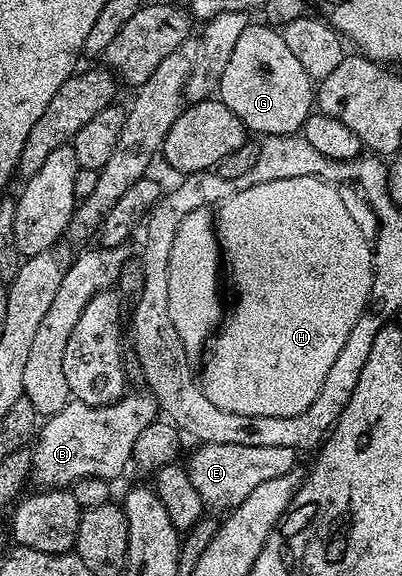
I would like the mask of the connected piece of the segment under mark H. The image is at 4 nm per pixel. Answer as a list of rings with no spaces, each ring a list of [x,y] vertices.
[[[290,176],[282,180],[266,180],[266,184],[254,184],[250,188],[246,188],[242,192],[238,192],[234,196],[223,199],[219,203],[220,218],[218,214],[218,237],[220,239],[220,252],[223,261],[232,269],[232,290],[236,293],[236,303],[230,306],[226,317],[221,321],[220,329],[216,331],[214,337],[210,342],[210,349],[207,351],[208,359],[204,362],[204,378],[202,374],[202,385],[204,388],[204,395],[206,400],[210,400],[210,404],[214,404],[218,408],[222,408],[222,412],[238,412],[238,416],[282,416],[289,418],[290,416],[298,416],[302,412],[306,412],[306,408],[310,408],[310,404],[314,404],[314,400],[318,396],[318,392],[322,392],[322,384],[326,384],[326,376],[330,372],[330,368],[334,364],[334,360],[338,360],[338,352],[342,352],[346,340],[351,334],[357,333],[360,322],[360,317],[364,314],[364,309],[370,306],[370,299],[374,294],[374,271],[372,269],[372,252],[373,247],[369,240],[362,236],[361,229],[357,224],[354,224],[353,217],[350,216],[349,209],[345,204],[342,204],[342,197],[340,197],[338,189],[333,183],[324,181],[323,178],[315,178],[314,176]]]

